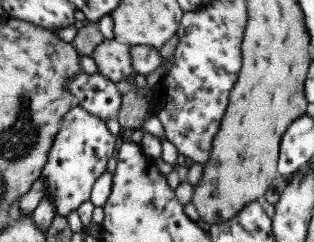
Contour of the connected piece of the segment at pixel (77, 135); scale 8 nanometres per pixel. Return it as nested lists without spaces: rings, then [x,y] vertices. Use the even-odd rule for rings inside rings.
[[[73,104],[61,119],[61,126],[50,145],[49,158],[40,179],[43,180],[45,197],[53,200],[55,215],[67,218],[83,202],[90,200],[95,180],[107,170],[109,160],[117,148],[117,137],[107,129],[106,122],[87,112],[79,104]]]

